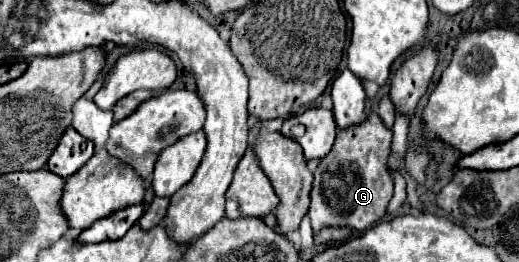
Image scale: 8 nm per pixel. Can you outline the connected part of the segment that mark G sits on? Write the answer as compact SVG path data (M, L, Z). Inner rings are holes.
M370 112L364 122L338 132L330 154L326 154L314 170L308 210L314 232L322 230L324 226L350 226L364 232L384 218L394 188L386 166L390 142L392 130L384 126L376 112Z

